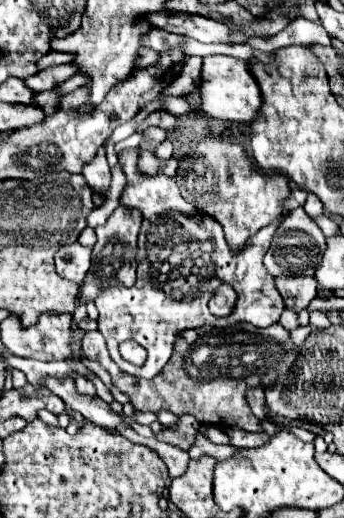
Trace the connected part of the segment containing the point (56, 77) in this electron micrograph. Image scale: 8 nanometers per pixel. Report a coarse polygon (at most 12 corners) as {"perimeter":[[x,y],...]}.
{"perimeter":[[64,63],[28,77],[32,93],[42,93],[76,75],[76,65]]}

